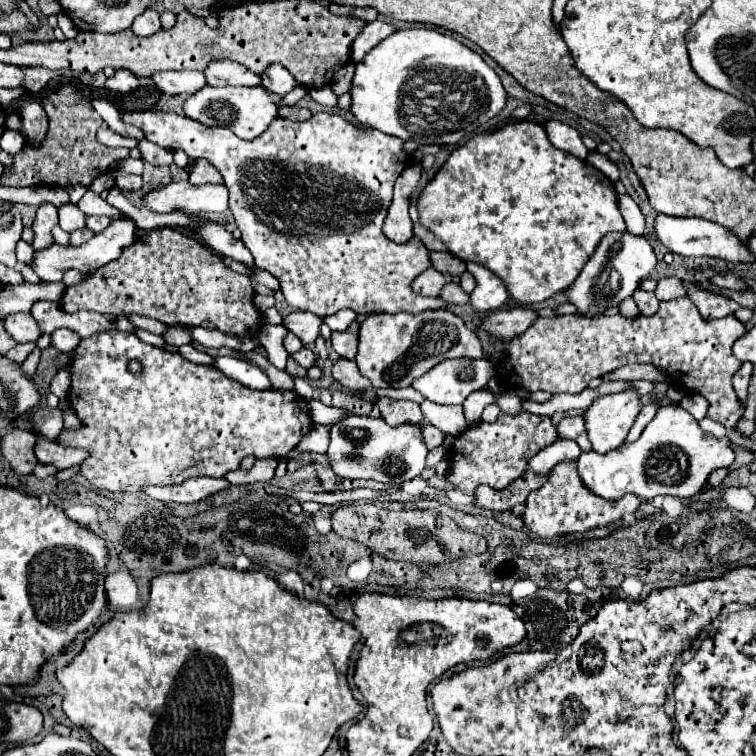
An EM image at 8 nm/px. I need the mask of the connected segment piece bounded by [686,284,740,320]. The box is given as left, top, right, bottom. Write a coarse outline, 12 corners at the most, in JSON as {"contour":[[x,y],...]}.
{"contour":[[686,284],[706,320],[730,316],[738,302]]}

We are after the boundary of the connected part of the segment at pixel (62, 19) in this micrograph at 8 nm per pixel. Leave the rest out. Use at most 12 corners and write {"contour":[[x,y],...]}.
{"contour":[[64,12],[58,14],[58,27],[66,39],[74,39],[79,32]]}

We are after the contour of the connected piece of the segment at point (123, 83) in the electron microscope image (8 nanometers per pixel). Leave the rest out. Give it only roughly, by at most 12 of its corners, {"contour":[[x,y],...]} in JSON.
{"contour":[[126,68],[116,70],[104,86],[114,92],[132,92],[140,86],[138,76]]}

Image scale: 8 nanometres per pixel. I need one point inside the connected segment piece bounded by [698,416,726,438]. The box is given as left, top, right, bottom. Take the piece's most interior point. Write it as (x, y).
(716, 428)

